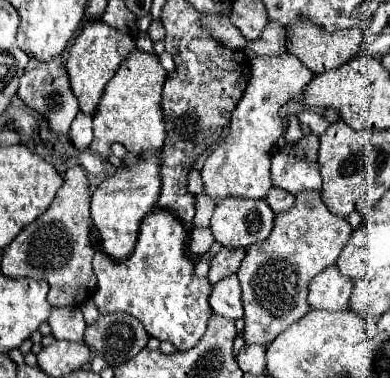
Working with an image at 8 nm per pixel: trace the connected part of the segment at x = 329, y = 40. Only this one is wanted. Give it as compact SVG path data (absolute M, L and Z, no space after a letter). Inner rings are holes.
M309 22L293 24L293 28L287 30L287 50L289 50L289 54L295 54L311 72L327 72L329 68L337 68L337 66L345 64L347 60L357 56L363 40L365 40L365 36L361 34L361 30L341 30L341 32L327 34L327 32L321 32L321 28L317 28L315 24L309 24Z

